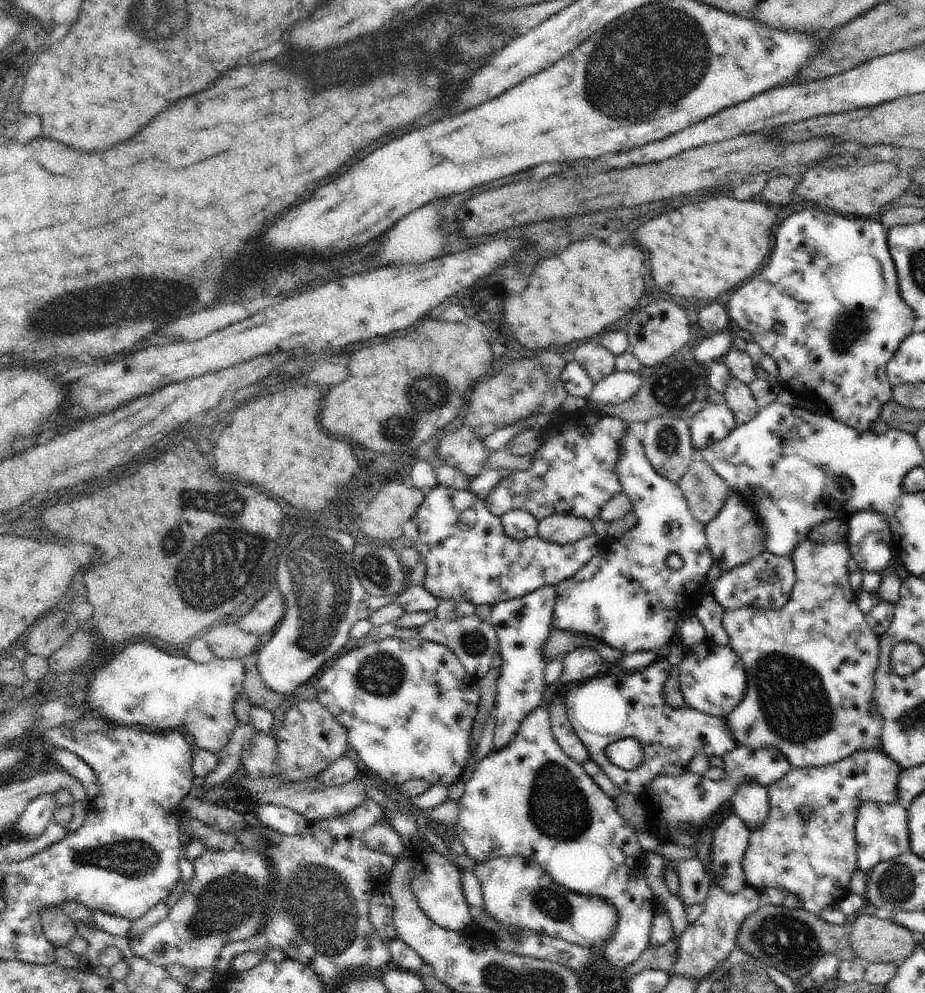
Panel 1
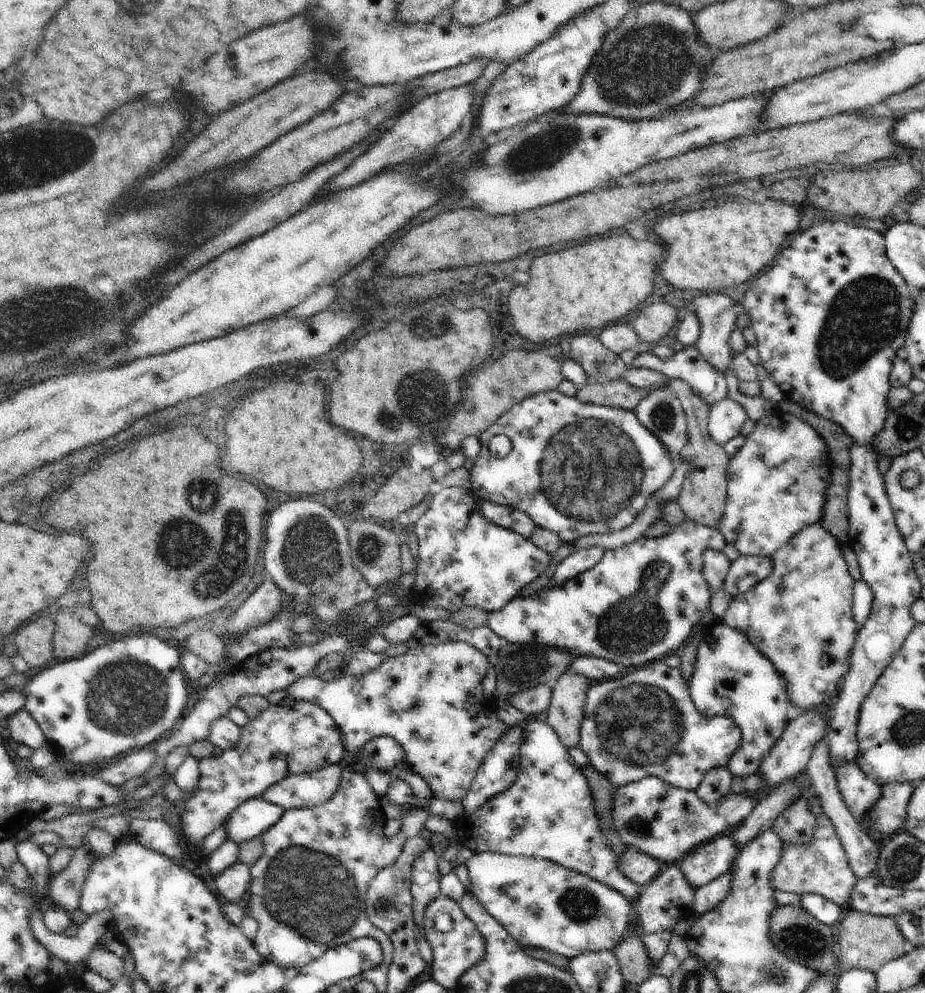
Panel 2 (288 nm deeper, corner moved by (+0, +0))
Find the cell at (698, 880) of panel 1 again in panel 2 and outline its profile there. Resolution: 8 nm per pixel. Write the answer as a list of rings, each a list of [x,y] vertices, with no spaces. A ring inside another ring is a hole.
[[[679,862],[663,866],[659,874],[641,888],[641,894],[637,898],[637,914],[639,914],[639,926],[641,926],[641,936],[647,934],[661,934],[665,930],[671,930],[677,920],[689,920],[695,916],[695,888],[687,878],[681,874]]]

